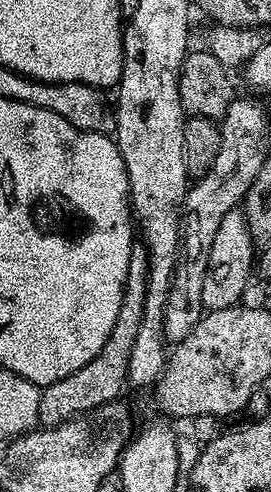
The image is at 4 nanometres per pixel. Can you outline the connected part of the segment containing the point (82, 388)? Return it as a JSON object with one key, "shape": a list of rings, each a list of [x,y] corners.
{"shape":[[[142,247],[132,248],[129,255],[129,271],[125,279],[125,287],[121,295],[121,308],[117,311],[117,323],[113,323],[113,331],[109,331],[109,339],[101,346],[101,351],[85,363],[85,367],[77,367],[73,375],[65,375],[65,379],[57,379],[57,383],[42,386],[39,394],[39,420],[43,427],[63,425],[66,421],[74,421],[87,415],[90,409],[99,409],[110,406],[120,400],[119,392],[123,385],[128,384],[127,372],[129,371],[129,355],[133,355],[133,343],[137,343],[137,330],[141,328],[141,315],[145,313],[145,283],[147,282],[147,250]]]}

